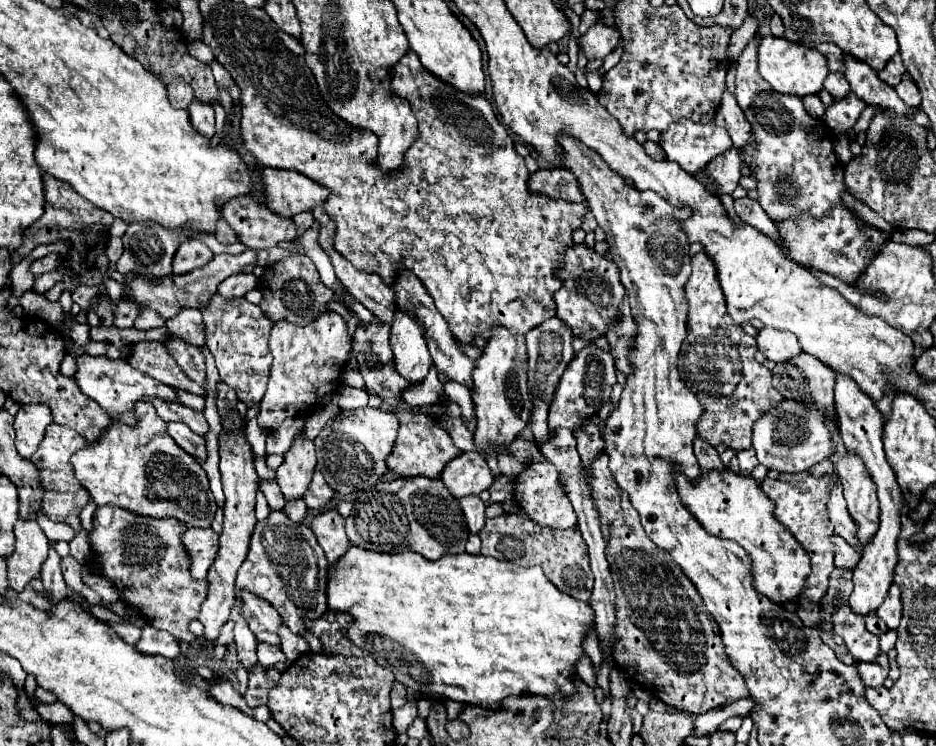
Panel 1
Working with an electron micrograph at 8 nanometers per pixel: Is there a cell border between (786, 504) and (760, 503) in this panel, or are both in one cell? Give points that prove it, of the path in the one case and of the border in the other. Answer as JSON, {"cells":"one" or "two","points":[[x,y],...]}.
{"cells":"two","points":[[759,483],[763,493],[775,504],[775,510],[773,511],[775,519],[793,533],[801,547],[804,547],[809,554],[812,567],[811,576]]}

